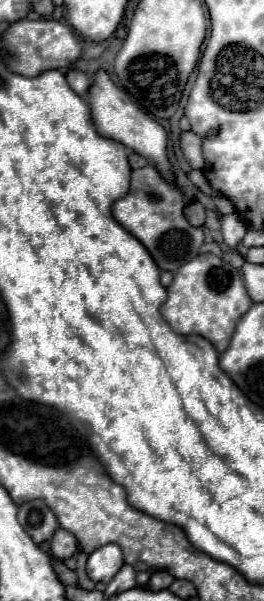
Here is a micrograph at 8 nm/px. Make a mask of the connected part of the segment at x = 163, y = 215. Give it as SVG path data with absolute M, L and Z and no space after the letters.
M145 166L131 172L129 192L113 202L111 212L113 218L149 250L151 258L161 270L177 272L181 264L193 260L193 256L199 254L203 244L203 230L191 226L183 214L185 204L187 202L183 194L175 186L161 180L155 166Z

